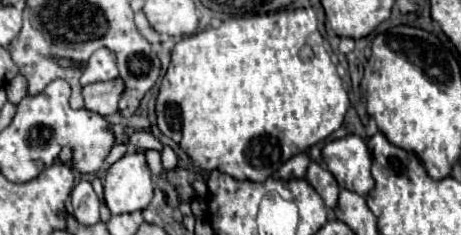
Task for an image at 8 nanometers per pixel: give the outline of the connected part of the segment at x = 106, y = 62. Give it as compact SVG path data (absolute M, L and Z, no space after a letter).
M98 49L88 59L88 67L82 75L82 85L94 83L94 81L112 81L118 77L120 73L116 65L116 55L110 49Z

